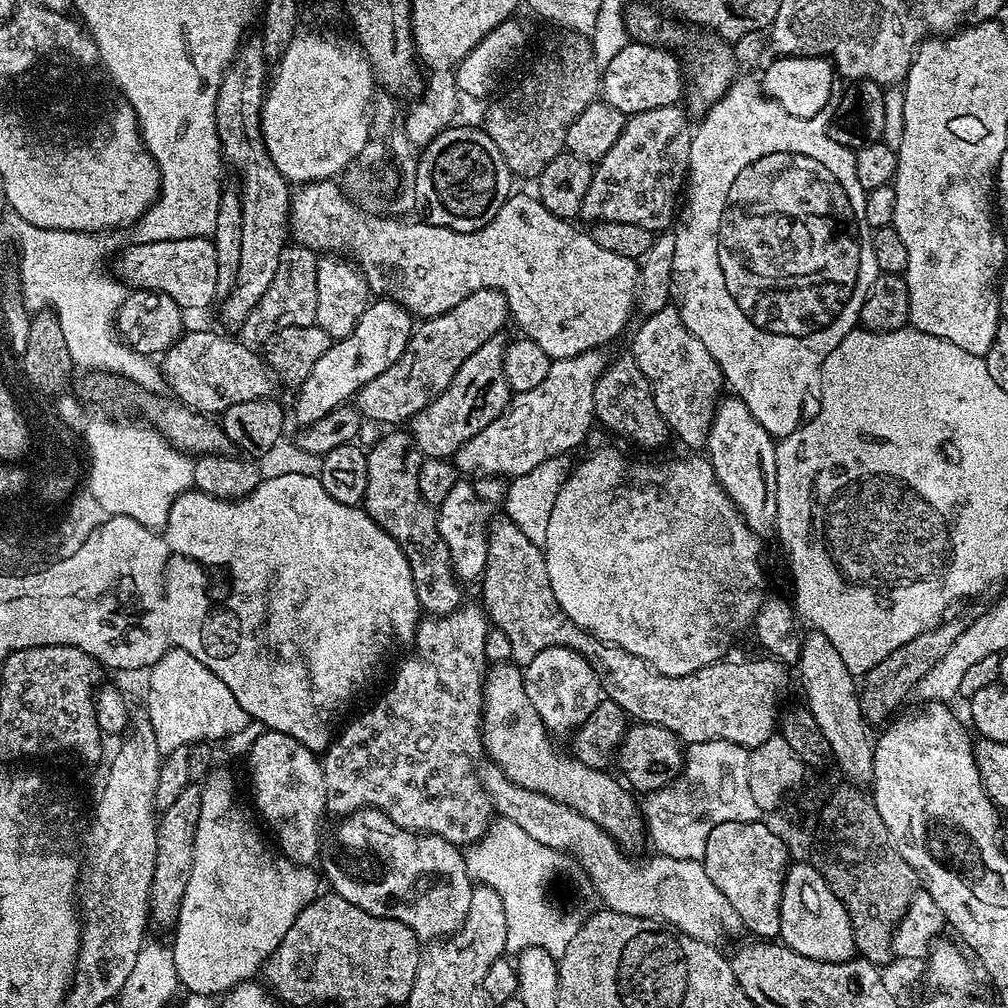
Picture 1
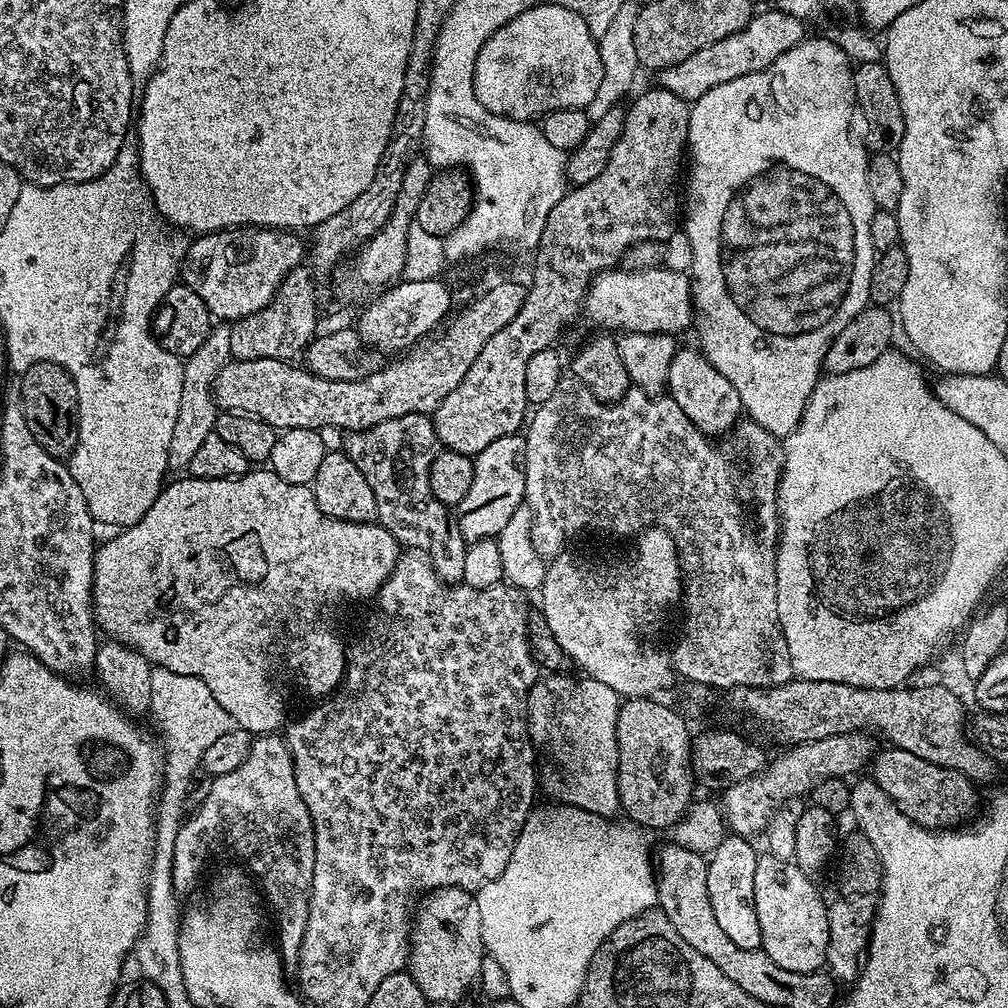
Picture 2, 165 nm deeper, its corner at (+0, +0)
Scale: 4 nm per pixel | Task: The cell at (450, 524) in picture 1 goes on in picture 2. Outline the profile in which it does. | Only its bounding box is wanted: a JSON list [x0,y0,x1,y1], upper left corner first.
[458,434,528,542]

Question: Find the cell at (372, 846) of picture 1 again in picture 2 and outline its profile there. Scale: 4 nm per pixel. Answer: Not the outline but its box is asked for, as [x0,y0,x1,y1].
[406,888,486,1004]

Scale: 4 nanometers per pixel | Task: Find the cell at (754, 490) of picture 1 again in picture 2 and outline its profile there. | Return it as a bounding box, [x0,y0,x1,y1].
[667,347,741,433]

